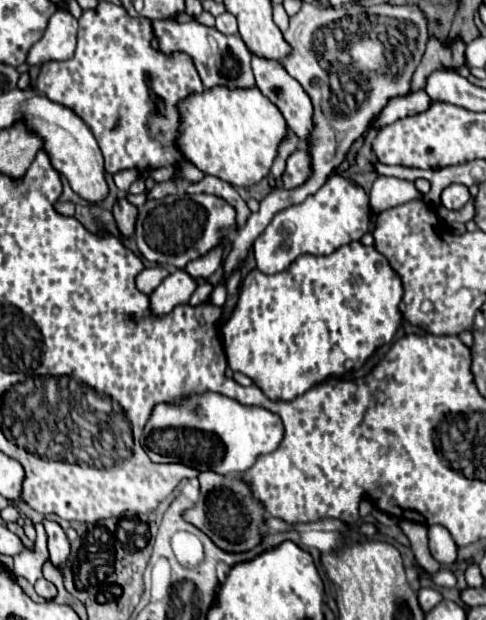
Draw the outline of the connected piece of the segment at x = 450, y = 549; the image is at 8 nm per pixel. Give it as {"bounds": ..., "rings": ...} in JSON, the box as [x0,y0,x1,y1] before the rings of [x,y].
{"bounds":[429,525,457,561],"rings":[[[441,525],[429,527],[429,549],[437,561],[455,561],[457,559],[457,545],[451,539],[449,531]]]}

